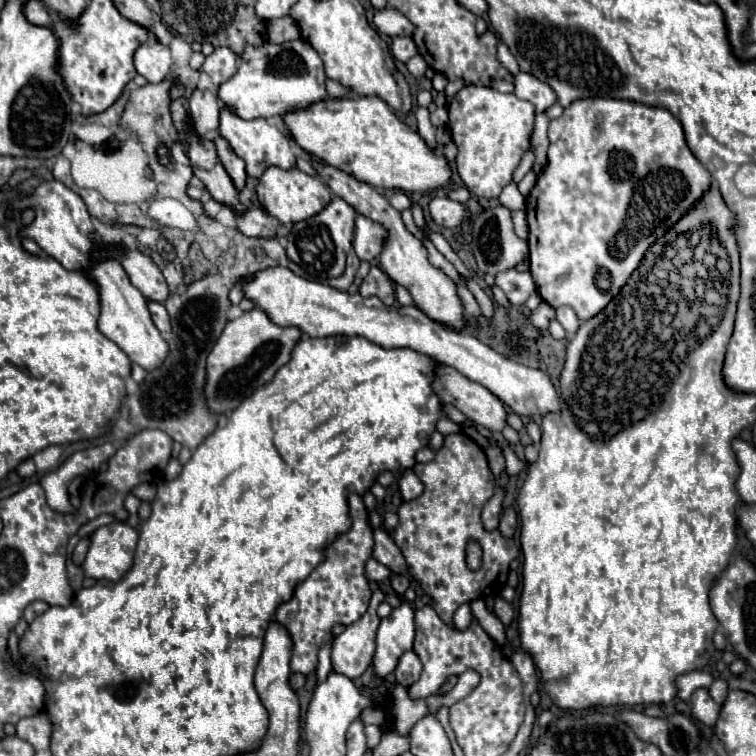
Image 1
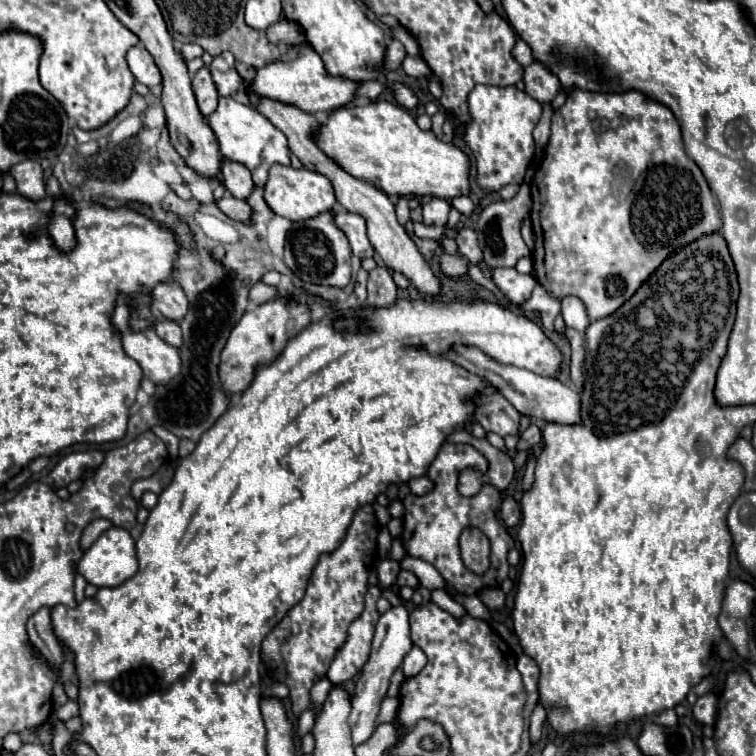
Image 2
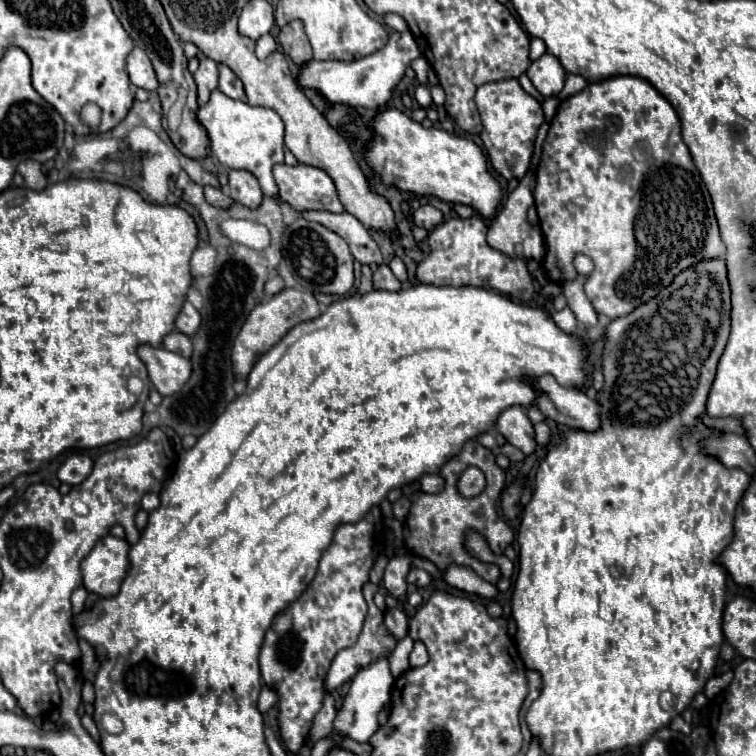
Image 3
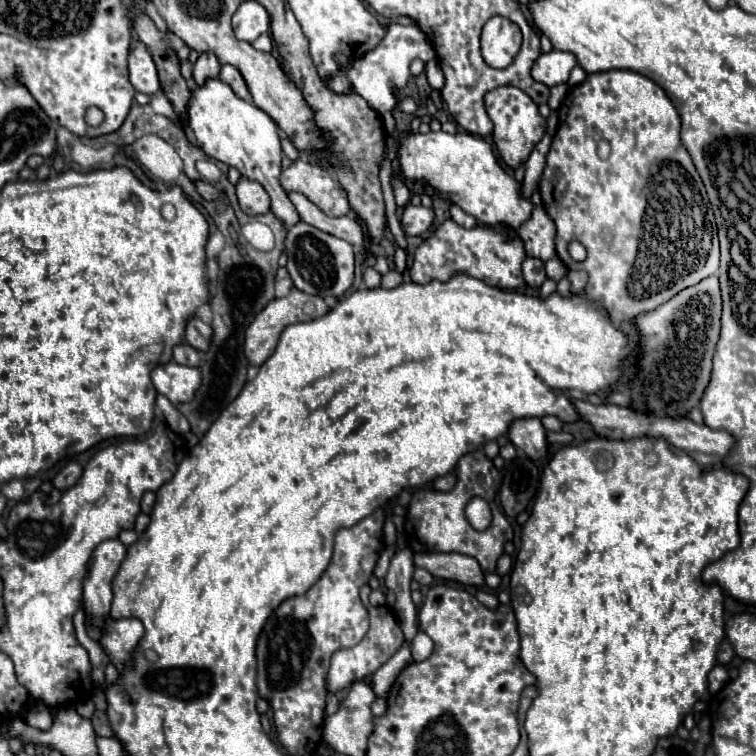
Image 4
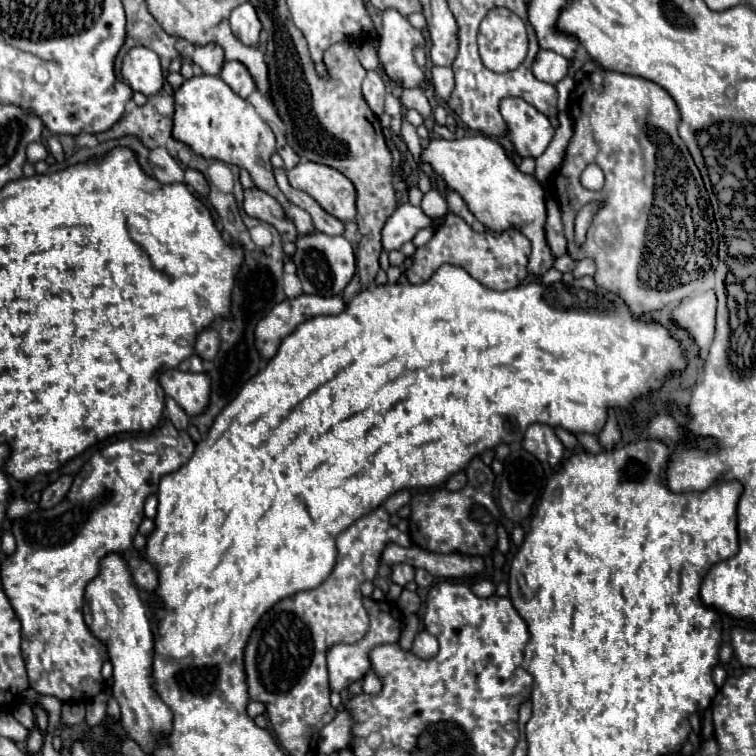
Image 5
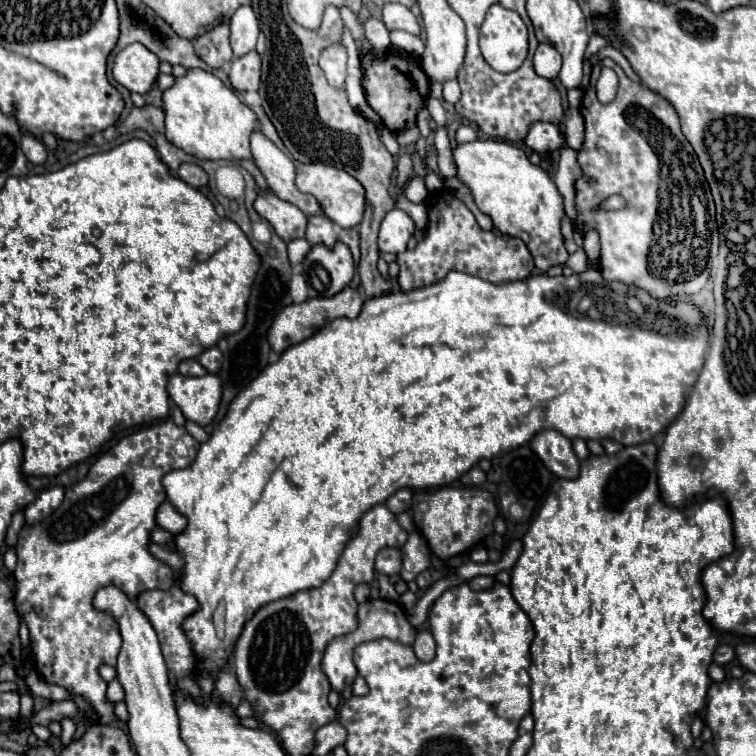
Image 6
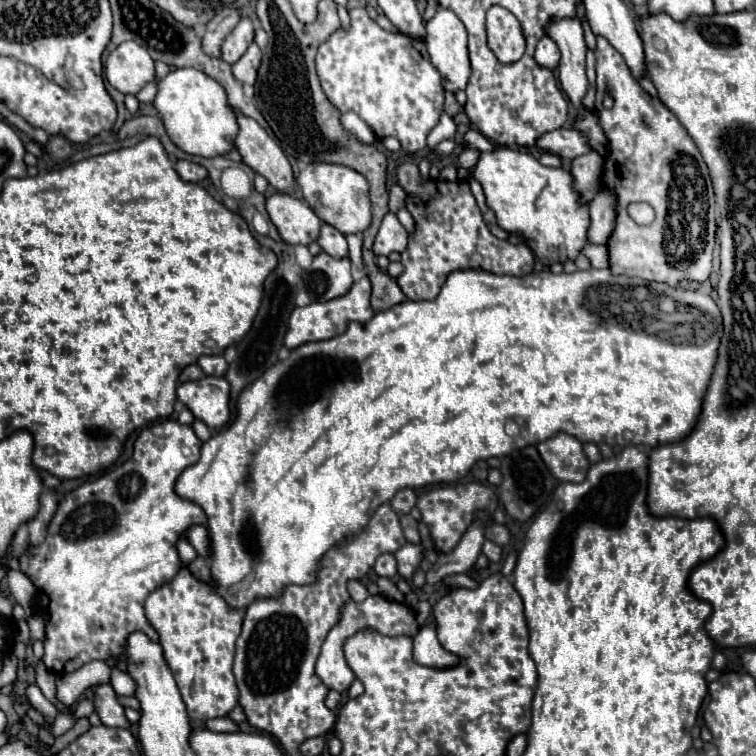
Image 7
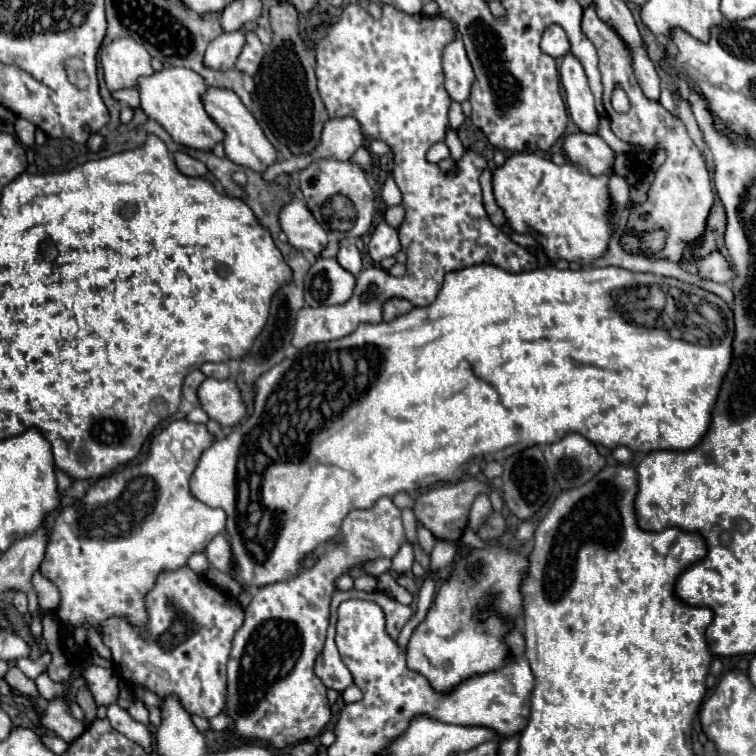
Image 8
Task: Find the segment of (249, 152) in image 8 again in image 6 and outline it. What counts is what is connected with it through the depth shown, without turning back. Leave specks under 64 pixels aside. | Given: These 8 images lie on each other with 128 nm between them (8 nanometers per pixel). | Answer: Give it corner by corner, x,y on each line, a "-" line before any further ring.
254,132
250,136
250,144
252,144
252,154
254,154
256,166
262,170
268,186
272,188
272,192
278,198
298,206
308,216
310,214
324,216
318,200
312,194
304,194
300,190
296,190
294,164
282,150
278,150
262,132

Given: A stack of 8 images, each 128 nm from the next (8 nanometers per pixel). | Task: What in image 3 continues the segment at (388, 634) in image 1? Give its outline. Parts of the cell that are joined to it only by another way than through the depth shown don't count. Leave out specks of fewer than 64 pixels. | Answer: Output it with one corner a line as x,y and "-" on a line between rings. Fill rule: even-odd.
390,608
384,614
384,626
392,638
402,640
408,634
408,616
400,608
-
382,656
362,668
350,684
350,690
344,698
342,708
338,710
338,716
334,720
334,730
342,732
344,736
356,740
356,742
368,742
370,736
378,730
378,714
380,710
390,702
390,688
394,684
394,678
390,674
390,662
388,656

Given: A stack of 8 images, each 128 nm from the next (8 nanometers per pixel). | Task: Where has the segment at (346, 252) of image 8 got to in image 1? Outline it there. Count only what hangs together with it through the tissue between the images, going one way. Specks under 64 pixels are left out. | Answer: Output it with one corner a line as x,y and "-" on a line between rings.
224,108
220,112
220,136
224,136
230,146
234,148
234,152
246,162
248,168
248,176
252,178
260,178
262,172
270,166
278,166
282,170
290,170
296,166
296,154
292,150
292,142
286,136
286,132
274,124
270,124
264,118
256,118
256,120
242,120
238,116
234,116
228,108

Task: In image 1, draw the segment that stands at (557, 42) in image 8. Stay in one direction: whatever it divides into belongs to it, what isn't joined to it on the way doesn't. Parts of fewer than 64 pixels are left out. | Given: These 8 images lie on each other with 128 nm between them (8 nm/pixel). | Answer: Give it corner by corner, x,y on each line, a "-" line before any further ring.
524,72
514,74
514,94
522,100
532,102
536,106
536,114
542,114
548,106
556,102
556,94
548,84

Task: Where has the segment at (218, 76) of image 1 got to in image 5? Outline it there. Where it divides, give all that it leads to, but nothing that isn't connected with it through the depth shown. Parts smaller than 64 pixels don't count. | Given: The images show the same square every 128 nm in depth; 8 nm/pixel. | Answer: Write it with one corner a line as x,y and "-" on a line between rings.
224,62
220,78
242,98
248,98
256,90
252,76
248,74
246,66
240,62

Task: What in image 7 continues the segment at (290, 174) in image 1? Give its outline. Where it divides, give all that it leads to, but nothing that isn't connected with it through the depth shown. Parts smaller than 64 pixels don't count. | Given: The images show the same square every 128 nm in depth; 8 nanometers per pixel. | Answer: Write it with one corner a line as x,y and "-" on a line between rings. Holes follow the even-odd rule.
314,162
300,170
296,182
300,182
302,196
308,206
316,212
322,222
332,224
342,234
358,234
364,232
370,224
370,198
368,198
368,182
362,174
338,166
338,164
324,164
-
300,178
300,180
298,180

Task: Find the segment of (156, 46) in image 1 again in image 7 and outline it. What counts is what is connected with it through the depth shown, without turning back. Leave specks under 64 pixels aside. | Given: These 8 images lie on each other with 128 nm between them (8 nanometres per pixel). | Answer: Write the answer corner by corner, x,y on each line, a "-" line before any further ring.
122,42
106,60
106,80
122,94
138,94
154,80
154,60
134,42

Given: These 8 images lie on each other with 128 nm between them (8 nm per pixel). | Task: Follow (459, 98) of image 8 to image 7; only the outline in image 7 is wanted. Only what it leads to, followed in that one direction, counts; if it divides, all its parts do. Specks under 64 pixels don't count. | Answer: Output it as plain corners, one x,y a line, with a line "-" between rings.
438,4
436,14
426,22
424,42
426,42
426,48
428,48
428,54
430,54
430,60
432,60
434,68
442,76
444,90
456,92
456,90
464,88
468,78
470,78
470,60
468,60
468,50
466,50
466,28
460,22
460,18
452,10
442,8

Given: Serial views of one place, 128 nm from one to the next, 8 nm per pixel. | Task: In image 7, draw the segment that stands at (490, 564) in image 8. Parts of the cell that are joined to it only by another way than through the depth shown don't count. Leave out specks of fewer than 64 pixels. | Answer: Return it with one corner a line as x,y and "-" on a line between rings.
422,626
420,632
414,636
414,660
422,666
432,666
432,668
446,668
458,662
454,654
446,652
438,644
436,630
430,626

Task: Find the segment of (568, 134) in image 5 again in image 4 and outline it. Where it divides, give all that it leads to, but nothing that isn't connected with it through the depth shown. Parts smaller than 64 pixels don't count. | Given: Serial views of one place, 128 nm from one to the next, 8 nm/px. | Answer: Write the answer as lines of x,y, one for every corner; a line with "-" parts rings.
546,134
546,136
536,144
534,152
528,156
528,160
526,160
526,164
524,164
526,176
524,176
524,182
522,182
522,186
520,186
522,198
530,198
532,192
536,190
536,184
538,184
538,180
540,180
540,176
542,176
542,168
544,168
544,164
546,164
546,152
548,152
548,148
550,148
550,142
552,142
552,136

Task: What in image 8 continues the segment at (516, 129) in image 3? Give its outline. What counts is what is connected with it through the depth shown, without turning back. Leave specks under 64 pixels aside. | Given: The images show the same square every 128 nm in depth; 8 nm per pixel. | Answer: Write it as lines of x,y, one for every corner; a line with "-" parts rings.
574,132
564,138
562,150
572,164
582,166
592,176
600,176
612,170
614,152
608,148
608,144
598,134

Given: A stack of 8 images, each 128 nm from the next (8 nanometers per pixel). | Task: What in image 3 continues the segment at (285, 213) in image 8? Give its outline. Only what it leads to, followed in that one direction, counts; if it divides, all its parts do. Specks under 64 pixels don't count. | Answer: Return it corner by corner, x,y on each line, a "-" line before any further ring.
230,170
228,172
228,186
230,186
230,196
234,202
240,202
248,208
256,208
262,200
262,190
258,186
258,180
254,178
252,172
248,170

